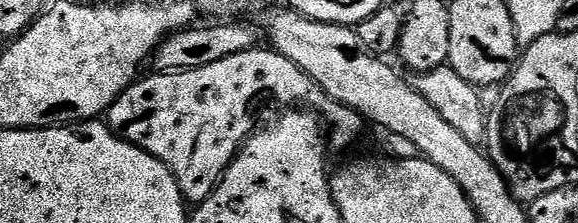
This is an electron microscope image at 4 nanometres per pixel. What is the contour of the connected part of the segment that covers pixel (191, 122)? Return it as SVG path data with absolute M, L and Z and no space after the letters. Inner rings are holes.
M269 46L243 50L239 54L231 54L231 58L223 58L219 62L211 62L211 66L199 66L195 70L152 75L146 80L141 78L130 84L127 91L109 107L107 123L122 140L138 144L143 150L147 150L147 154L159 158L159 162L163 162L163 166L167 166L171 174L175 174L179 190L193 206L212 194L223 173L229 169L229 163L241 151L242 144L253 135L253 123L256 122L261 108L268 104L308 106L316 110L323 117L328 131L329 128L333 131L333 140L337 144L349 144L352 140L359 139L361 131L367 128L366 121L358 112L325 95L302 68L291 62L291 58L283 58L283 54L274 52Z

